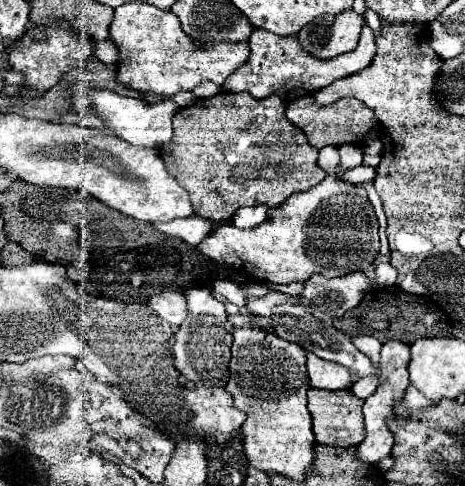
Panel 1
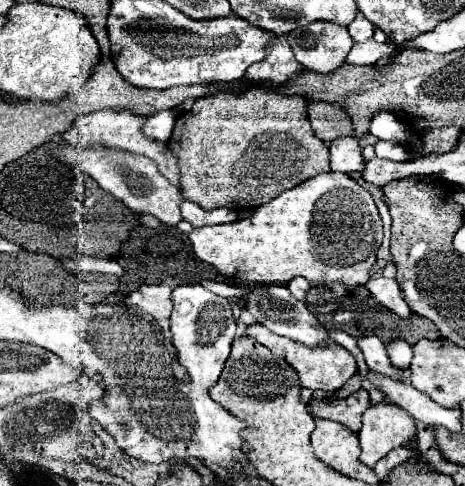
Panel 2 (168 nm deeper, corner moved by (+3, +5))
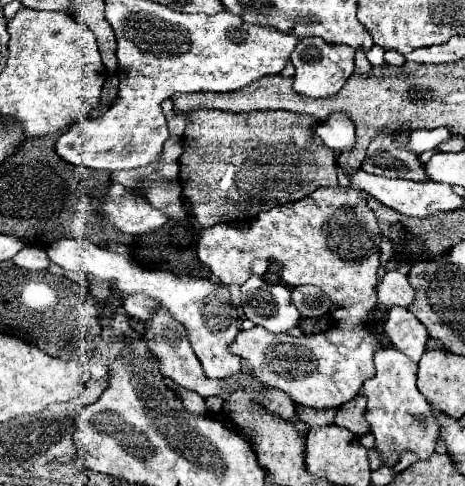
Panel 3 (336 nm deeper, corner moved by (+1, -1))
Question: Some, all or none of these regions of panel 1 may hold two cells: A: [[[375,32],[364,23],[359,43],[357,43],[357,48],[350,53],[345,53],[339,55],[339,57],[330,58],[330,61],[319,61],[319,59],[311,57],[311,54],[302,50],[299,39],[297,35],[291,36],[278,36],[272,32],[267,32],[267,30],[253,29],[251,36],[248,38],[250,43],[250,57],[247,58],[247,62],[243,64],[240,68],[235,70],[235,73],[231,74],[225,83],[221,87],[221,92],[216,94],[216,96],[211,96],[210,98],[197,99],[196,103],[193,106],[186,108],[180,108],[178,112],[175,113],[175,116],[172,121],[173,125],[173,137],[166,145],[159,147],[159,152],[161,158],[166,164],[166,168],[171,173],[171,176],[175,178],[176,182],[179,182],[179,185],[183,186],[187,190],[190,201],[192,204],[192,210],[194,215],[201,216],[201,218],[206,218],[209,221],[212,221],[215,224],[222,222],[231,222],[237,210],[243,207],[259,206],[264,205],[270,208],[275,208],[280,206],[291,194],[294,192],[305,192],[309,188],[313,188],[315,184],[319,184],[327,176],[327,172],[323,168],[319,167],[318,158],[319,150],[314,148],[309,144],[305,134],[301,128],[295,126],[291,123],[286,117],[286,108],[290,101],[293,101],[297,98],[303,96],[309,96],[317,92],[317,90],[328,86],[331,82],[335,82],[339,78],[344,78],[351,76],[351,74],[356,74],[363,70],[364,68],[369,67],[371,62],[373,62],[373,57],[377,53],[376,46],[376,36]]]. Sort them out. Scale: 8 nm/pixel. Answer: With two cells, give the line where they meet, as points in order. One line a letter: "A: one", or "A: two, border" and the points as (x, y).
A: two, border (221, 90), (245, 91), (258, 99), (275, 94), (287, 103)

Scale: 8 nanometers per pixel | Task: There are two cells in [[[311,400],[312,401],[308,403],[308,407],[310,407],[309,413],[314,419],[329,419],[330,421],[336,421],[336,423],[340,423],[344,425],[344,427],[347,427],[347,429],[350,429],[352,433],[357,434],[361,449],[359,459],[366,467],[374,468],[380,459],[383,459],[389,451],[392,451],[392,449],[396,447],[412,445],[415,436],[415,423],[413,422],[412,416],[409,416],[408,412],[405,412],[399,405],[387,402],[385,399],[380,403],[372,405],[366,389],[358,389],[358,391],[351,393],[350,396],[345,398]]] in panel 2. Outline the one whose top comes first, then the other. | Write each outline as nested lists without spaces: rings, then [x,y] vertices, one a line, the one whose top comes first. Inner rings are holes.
[[[362,388],[345,398],[311,400],[308,407],[314,419],[336,421],[356,434],[362,428],[361,419],[365,410],[371,405],[368,391]]]
[[[383,400],[370,405],[362,417],[362,428],[357,433],[361,449],[359,459],[366,467],[374,468],[376,463],[396,447],[412,445],[415,436],[415,423],[408,412],[399,405]]]

